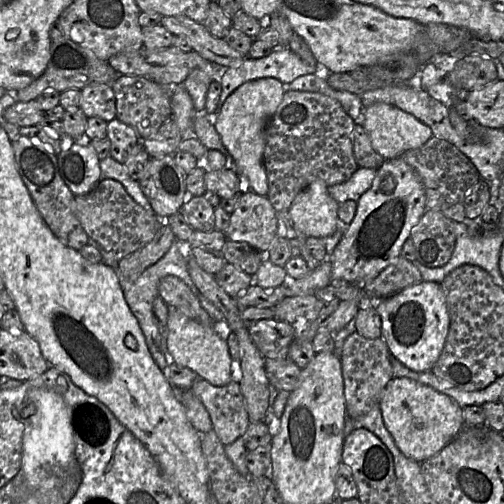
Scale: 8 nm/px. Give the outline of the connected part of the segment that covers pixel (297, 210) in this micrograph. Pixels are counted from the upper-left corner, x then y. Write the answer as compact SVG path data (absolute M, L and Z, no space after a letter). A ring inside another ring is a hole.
M316 180L296 196L288 210L295 231L307 237L323 238L332 235L341 226L338 218L340 204L330 196L328 188L324 181Z

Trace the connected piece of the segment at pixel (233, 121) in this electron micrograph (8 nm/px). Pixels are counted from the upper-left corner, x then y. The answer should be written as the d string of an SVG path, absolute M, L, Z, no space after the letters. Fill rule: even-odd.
M271 77L245 82L229 95L219 114L212 120L240 174L248 179L250 191L260 196L267 197L268 193L267 175L263 164L265 129L286 90L286 85Z

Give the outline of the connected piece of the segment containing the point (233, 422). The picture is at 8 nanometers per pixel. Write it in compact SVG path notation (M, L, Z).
M197 378L190 388L209 413L213 430L224 446L242 437L250 424L240 385L231 380L225 386L214 386Z

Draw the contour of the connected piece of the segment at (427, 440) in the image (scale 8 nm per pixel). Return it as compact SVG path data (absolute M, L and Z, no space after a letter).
M393 377L380 399L383 422L396 446L407 457L422 463L442 450L464 427L463 408L451 397L406 377Z

